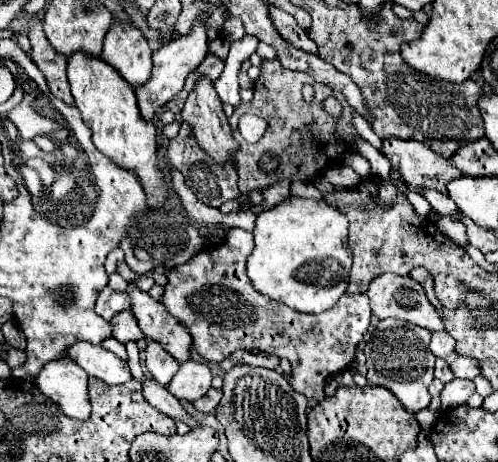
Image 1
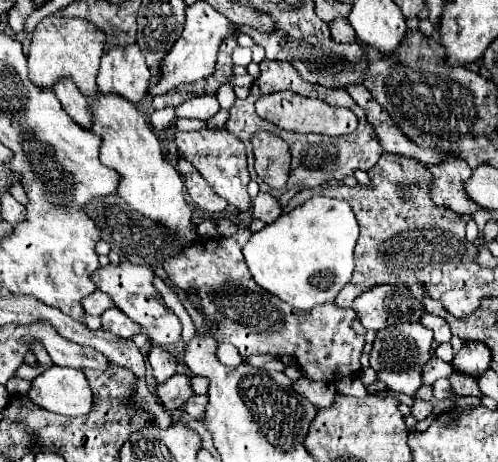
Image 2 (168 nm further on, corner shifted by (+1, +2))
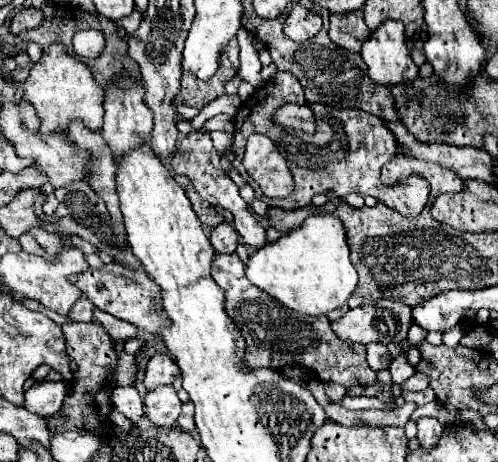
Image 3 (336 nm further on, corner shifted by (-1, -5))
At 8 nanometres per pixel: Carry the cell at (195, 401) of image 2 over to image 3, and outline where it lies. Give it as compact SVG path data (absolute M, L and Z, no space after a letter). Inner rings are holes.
M186 402L186 404L182 406L182 414L180 414L180 418L178 418L178 424L180 424L182 430L186 430L186 432L190 432L190 434L196 434L196 426L194 426L194 420L192 420L192 412L194 412L192 402Z

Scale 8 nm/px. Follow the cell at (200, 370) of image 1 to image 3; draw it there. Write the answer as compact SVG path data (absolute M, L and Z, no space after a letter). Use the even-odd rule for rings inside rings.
M168 384L168 386L160 386L152 392L148 392L144 406L146 406L146 414L148 414L152 424L174 426L178 420L182 402L178 398L176 388L172 384Z

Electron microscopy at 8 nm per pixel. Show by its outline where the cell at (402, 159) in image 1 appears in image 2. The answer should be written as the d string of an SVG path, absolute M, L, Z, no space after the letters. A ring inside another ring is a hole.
M448 157L444 163L428 167L428 171L434 175L432 199L436 205L452 209L460 215L472 215L482 209L478 203L474 205L474 201L464 191L464 183L470 175L464 159Z

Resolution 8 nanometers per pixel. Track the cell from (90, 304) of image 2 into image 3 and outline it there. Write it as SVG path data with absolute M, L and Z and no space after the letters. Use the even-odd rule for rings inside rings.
M80 298L74 306L72 312L68 314L74 322L92 322L94 320L94 304L88 298Z

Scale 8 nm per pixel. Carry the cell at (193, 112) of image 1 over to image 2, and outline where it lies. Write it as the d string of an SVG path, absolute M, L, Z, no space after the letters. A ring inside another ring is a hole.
M202 129L202 131L194 131L194 133L178 131L174 137L174 143L178 147L180 157L184 157L186 161L190 161L196 167L196 171L208 181L208 185L214 189L214 193L218 193L222 199L226 199L228 205L232 205L240 213L250 211L252 203L246 193L250 173L246 169L246 149L238 141L238 137L234 137L226 129L218 129L218 131Z

